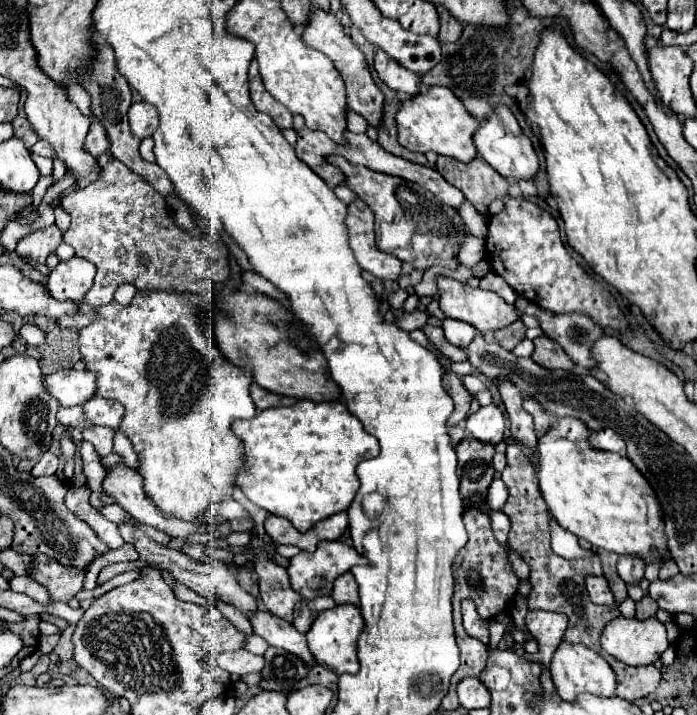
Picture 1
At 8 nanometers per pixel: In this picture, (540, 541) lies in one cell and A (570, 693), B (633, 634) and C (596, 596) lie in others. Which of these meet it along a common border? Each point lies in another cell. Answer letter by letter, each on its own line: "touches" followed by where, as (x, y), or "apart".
A: touches (600, 656)
B: touches (612, 654)
C: touches (587, 591)

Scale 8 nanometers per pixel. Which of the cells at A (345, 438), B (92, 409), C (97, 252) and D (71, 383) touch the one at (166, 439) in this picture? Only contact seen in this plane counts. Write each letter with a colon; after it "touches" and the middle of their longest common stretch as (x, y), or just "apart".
A: touches (241, 441)
B: touches (117, 403)
C: touches (181, 292)
D: touches (96, 378)

